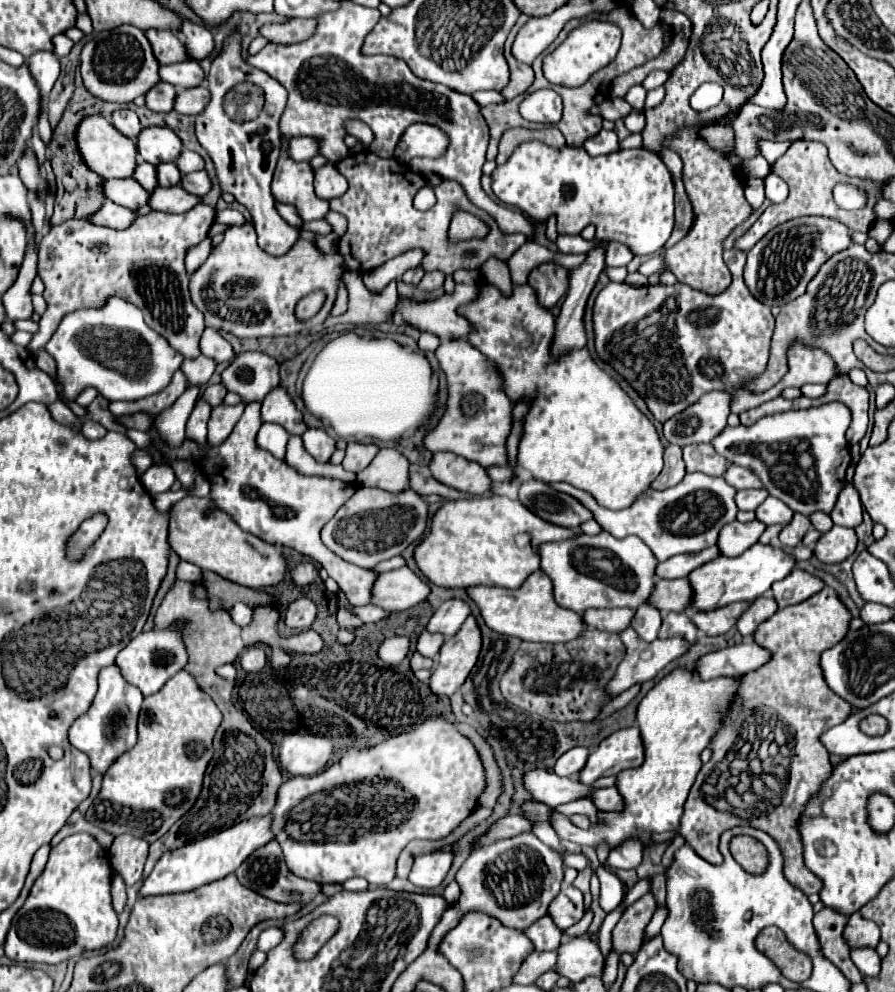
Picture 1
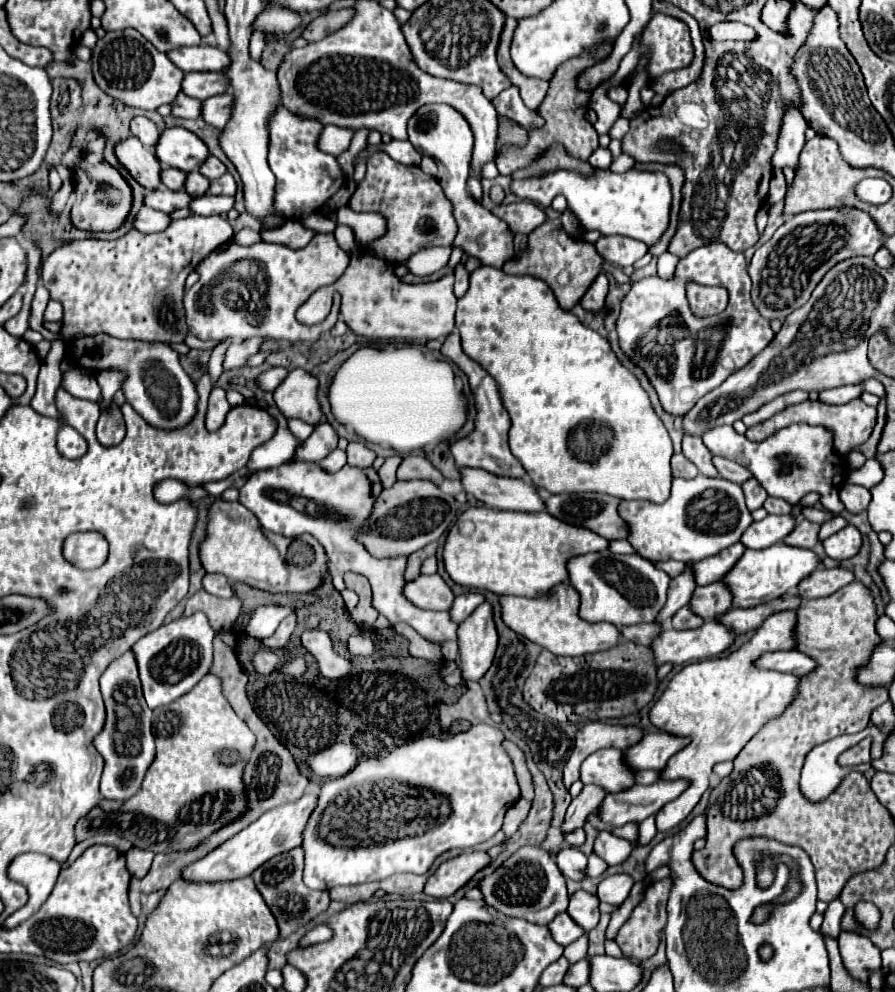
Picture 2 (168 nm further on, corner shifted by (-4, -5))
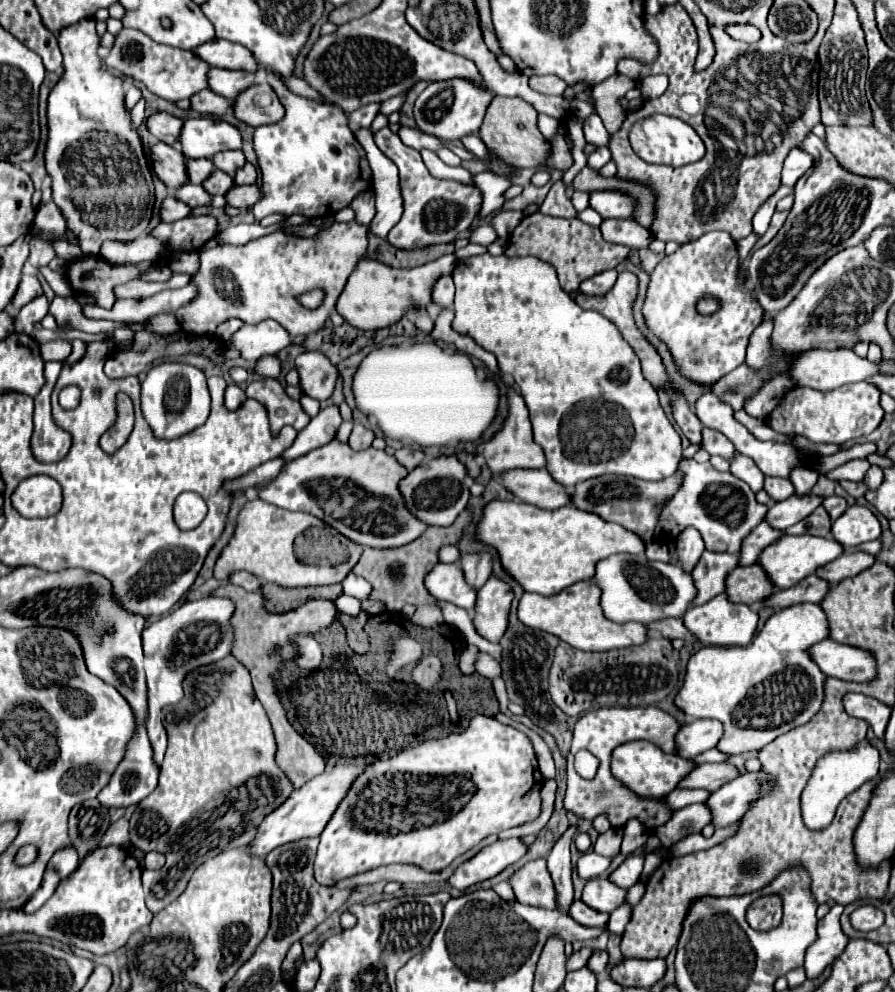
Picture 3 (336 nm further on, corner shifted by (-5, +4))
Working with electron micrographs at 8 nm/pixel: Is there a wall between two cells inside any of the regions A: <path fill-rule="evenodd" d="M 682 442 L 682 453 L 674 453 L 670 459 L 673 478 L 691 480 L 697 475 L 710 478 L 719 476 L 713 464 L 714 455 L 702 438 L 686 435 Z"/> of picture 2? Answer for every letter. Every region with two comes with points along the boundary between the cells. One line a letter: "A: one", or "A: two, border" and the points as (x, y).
A: two, border (681, 454), (696, 467), (700, 474)

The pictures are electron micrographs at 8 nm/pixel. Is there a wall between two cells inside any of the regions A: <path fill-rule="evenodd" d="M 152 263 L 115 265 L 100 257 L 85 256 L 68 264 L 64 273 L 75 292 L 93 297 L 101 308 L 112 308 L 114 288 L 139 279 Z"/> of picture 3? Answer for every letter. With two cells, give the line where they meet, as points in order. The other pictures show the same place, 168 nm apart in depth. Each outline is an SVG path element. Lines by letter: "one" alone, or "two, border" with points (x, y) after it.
A: one

